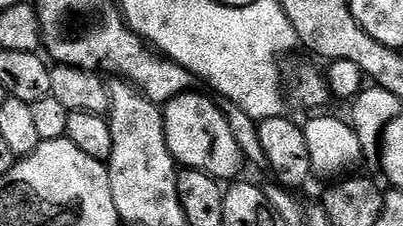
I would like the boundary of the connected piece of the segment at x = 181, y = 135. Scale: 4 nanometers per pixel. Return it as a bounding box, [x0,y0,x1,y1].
[165,94,244,181]

